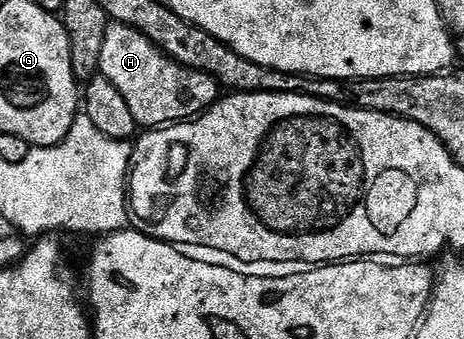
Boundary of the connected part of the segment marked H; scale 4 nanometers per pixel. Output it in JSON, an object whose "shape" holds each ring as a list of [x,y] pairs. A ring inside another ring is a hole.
{"shape":[[[115,21],[105,28],[99,69],[100,77],[119,88],[119,96],[127,100],[127,108],[131,108],[131,116],[135,116],[141,128],[164,128],[190,121],[204,114],[219,98],[218,79],[214,75],[204,69],[181,66],[152,46],[135,28]]]}

